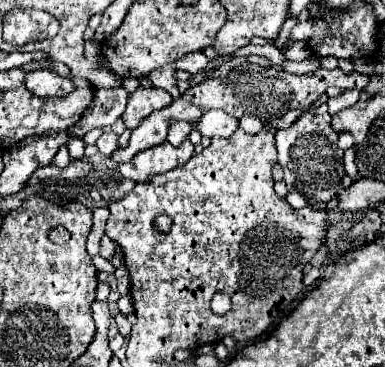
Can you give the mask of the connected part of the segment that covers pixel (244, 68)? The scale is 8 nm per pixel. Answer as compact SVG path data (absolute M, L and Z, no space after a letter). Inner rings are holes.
M243 61L241 67L233 69L223 81L221 79L207 79L199 85L189 87L179 99L175 99L169 107L149 115L137 129L133 129L129 145L125 149L117 149L111 159L113 163L129 163L139 151L145 151L153 145L159 145L167 139L167 131L169 131L169 121L177 119L177 121L189 121L189 123L197 123L199 117L203 113L207 113L209 109L223 109L225 113L229 113L231 117L241 119L243 115L255 115L259 117L263 123L269 123L273 119L279 119L283 113L287 113L289 109L309 109L319 95L325 93L325 89L329 85L337 85L337 87L345 87L345 89L363 89L367 85L369 77L361 75L357 71L353 73L345 73L343 69L335 67L335 69L315 69L311 73L305 75L295 75L295 73L285 73L279 71L275 67L261 67L249 61Z

